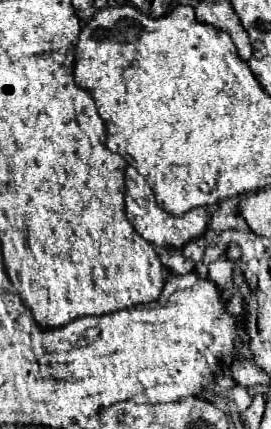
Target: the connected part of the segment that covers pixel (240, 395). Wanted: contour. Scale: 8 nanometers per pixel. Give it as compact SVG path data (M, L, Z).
M233 386L233 388L229 388L227 398L233 400L233 402L237 404L237 408L245 408L245 406L249 404L249 400L251 400L251 394L249 394L249 390L243 388L243 386Z

